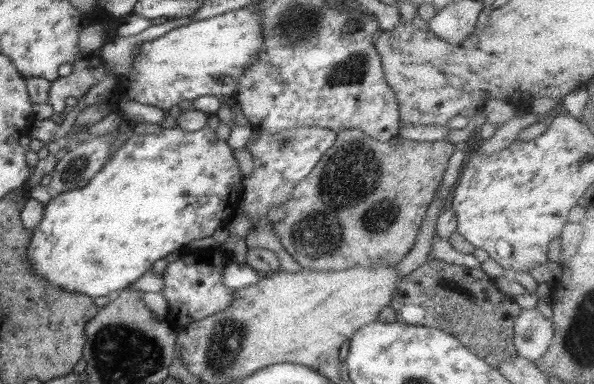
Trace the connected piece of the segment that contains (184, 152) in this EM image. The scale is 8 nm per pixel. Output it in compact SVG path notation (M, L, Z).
M179 127L164 128L156 133L131 134L127 140L106 160L99 172L79 189L71 189L59 194L53 194L51 200L45 205L41 222L32 231L32 237L27 245L28 263L32 273L47 281L50 285L61 287L69 293L79 293L85 296L97 298L97 296L112 296L125 289L128 285L141 278L143 273L152 264L162 258L173 258L187 246L192 240L199 240L211 236L217 228L225 226L231 217L232 200L229 195L235 192L243 177L239 173L237 161L232 155L232 150L226 141L219 139L210 127L188 131Z

